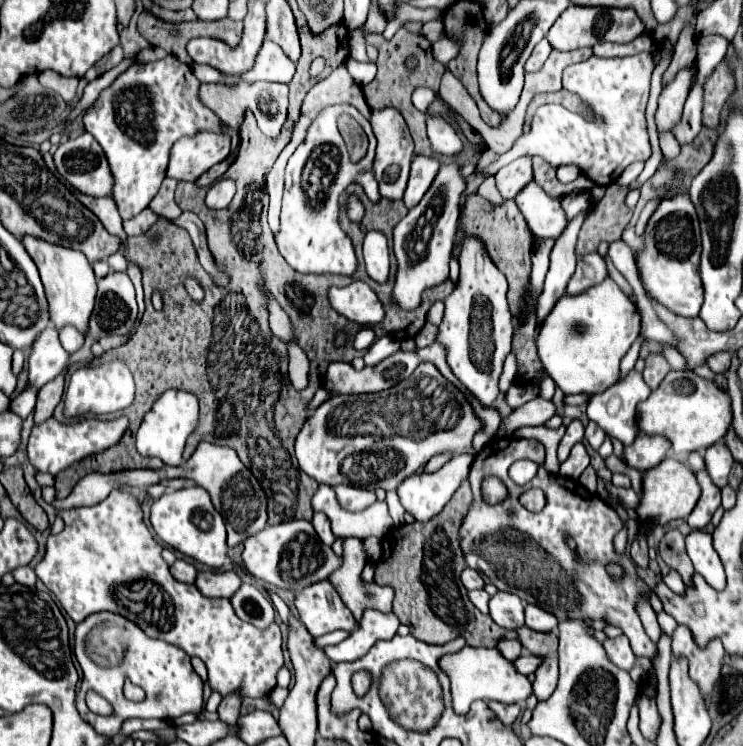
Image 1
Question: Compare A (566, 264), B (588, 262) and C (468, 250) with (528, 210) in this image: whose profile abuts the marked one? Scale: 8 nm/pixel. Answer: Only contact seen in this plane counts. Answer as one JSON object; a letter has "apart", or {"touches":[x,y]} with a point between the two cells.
{"A":{"touches":[562,232]},"B":"apart","C":"apart"}

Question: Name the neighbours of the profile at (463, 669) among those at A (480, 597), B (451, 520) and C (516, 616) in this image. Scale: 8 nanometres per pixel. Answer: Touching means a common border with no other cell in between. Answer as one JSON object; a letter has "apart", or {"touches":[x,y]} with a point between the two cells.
{"A":"apart","B":{"touches":[480,646]},"C":"apart"}

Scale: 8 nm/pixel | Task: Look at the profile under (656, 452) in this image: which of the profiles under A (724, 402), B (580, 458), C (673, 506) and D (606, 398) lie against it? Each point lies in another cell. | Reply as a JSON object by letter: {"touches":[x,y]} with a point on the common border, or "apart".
{"A":{"touches":[662,435]},"B":"apart","C":{"touches":[658,464]},"D":{"touches":[632,440]}}

